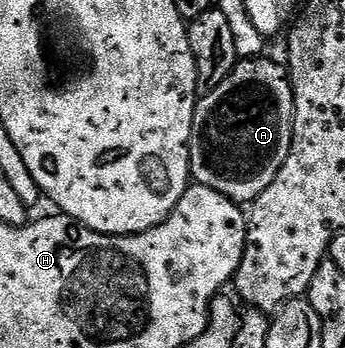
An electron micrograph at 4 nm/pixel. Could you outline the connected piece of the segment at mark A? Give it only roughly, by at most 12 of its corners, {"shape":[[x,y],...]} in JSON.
{"shape":[[241,59],[197,102],[196,184],[251,203],[291,151],[286,66]]}

